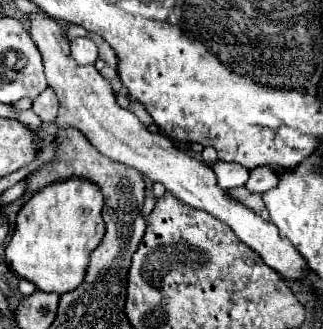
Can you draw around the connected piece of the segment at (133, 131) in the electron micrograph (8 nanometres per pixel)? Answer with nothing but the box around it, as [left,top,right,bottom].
[31,16,305,280]

